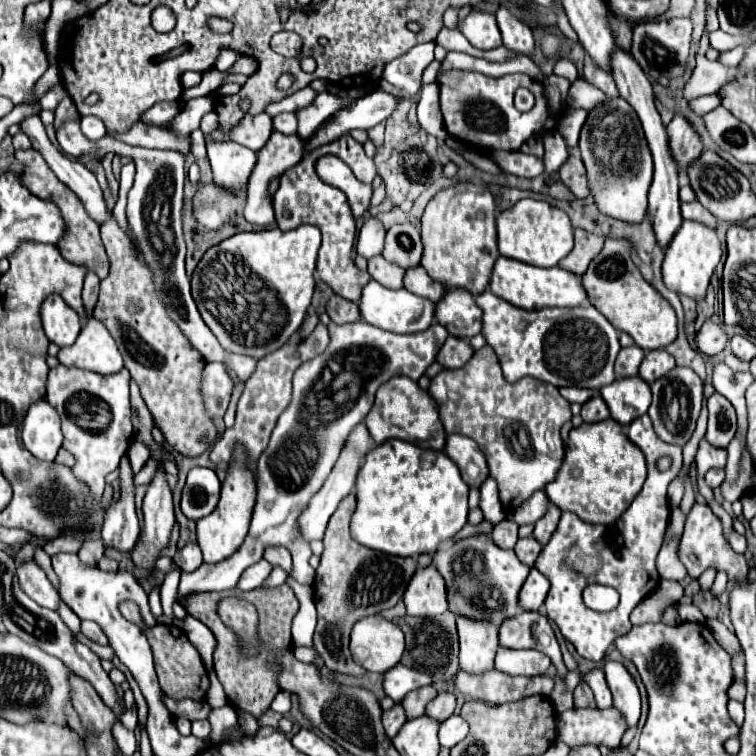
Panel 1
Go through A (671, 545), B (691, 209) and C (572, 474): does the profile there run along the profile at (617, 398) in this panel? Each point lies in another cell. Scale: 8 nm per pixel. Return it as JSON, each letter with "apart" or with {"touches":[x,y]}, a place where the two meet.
{"A":"apart","B":"apart","C":{"touches":[618,422]}}

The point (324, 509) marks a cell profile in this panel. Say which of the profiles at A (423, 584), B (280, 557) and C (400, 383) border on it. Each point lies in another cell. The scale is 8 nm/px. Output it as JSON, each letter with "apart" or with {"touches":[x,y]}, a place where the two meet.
{"A":"apart","B":"apart","C":{"touches":[369,432]}}

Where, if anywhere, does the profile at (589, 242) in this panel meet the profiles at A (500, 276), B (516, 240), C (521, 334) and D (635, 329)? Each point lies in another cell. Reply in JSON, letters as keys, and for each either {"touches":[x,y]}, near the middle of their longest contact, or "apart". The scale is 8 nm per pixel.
{"A":{"touches":[568,270]},"B":{"touches":[570,250]},"C":"apart","D":{"touches":[595,257]}}

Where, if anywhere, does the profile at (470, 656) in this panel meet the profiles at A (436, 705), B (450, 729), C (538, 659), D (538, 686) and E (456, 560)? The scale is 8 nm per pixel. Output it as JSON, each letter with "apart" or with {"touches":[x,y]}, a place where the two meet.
{"A":"apart","B":"apart","C":{"touches":[494,656]},"D":{"touches":[475,673]},"E":{"touches":[477,619]}}

